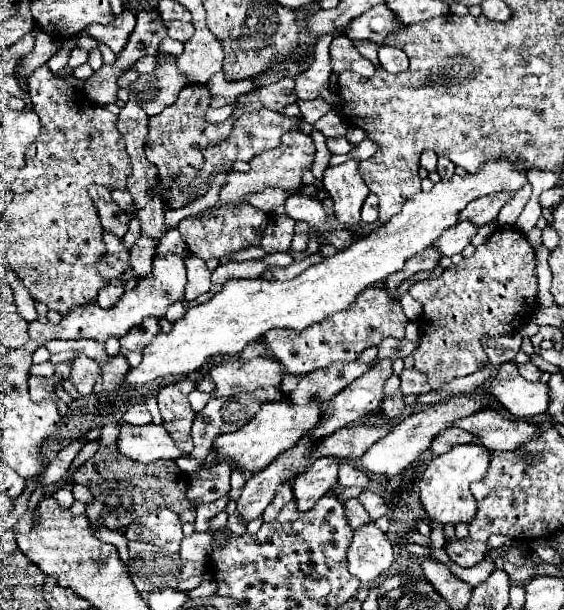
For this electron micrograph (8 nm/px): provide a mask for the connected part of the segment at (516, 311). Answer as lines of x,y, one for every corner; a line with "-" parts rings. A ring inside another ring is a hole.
513,226
497,228
491,238
475,248
471,258
465,258
457,266
449,266
439,278
417,282
409,288
409,294
423,306
423,338
413,352
415,368
423,372
431,388
441,388
453,378
467,376
487,364
487,356
481,348
483,336
501,336
517,332
529,322
537,310
537,278
535,278
535,250
525,236

